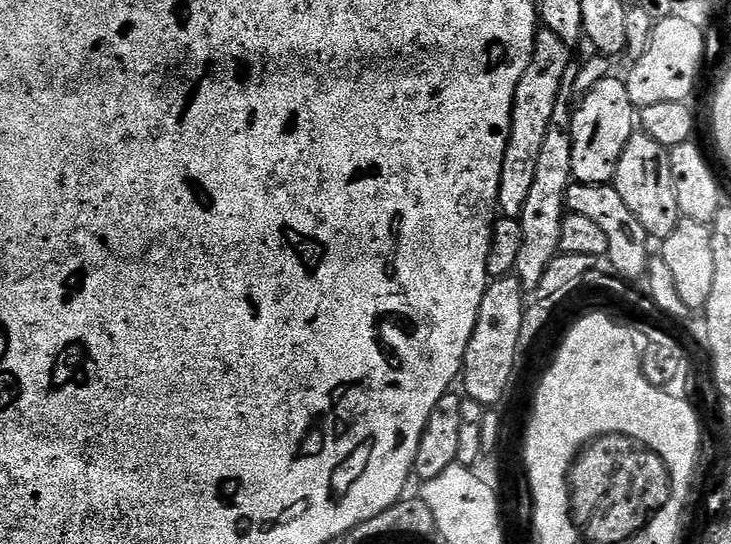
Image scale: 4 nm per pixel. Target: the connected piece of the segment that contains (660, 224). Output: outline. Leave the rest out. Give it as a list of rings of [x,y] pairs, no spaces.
[[[637,131],[630,138],[626,150],[622,150],[622,158],[616,167],[614,187],[618,190],[618,194],[622,194],[622,202],[630,206],[634,218],[642,222],[649,237],[656,239],[657,236],[657,241],[662,242],[680,223],[682,217],[674,190],[669,149],[654,142],[654,138],[650,138],[647,132]]]

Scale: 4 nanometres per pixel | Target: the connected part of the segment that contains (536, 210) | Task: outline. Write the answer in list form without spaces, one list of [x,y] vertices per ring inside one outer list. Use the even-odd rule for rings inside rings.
[[[561,94],[554,106],[546,142],[542,142],[542,151],[538,153],[538,166],[534,170],[534,182],[530,186],[530,195],[526,197],[526,206],[518,217],[522,226],[522,251],[518,254],[515,277],[525,293],[535,293],[546,266],[559,256],[562,222],[566,215],[568,188],[574,183],[572,178],[572,113],[574,100],[568,94]]]

